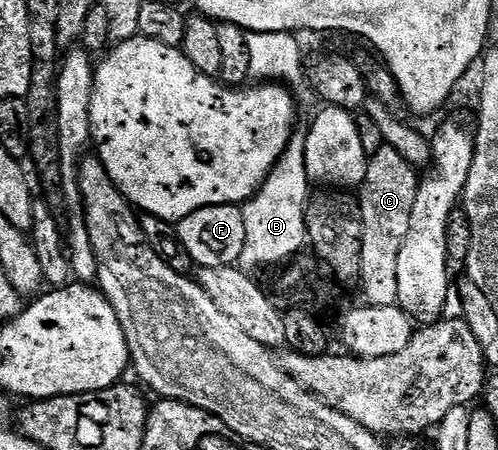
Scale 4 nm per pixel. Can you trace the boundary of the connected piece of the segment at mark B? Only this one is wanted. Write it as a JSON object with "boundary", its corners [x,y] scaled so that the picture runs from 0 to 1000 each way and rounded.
{"boundary":[[[612,300],[584,302],[580,324],[526,416],[504,444],[484,456],[494,536],[476,593],[486,602],[518,609],[524,596],[542,596],[548,587],[572,589],[616,549],[614,458],[627,433],[627,411],[610,360],[612,331]]]}

